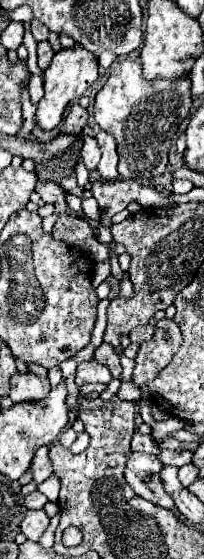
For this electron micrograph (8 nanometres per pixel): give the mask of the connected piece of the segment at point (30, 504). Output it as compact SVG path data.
M39 490L25 496L25 508L43 508L45 504L47 504L47 498Z

